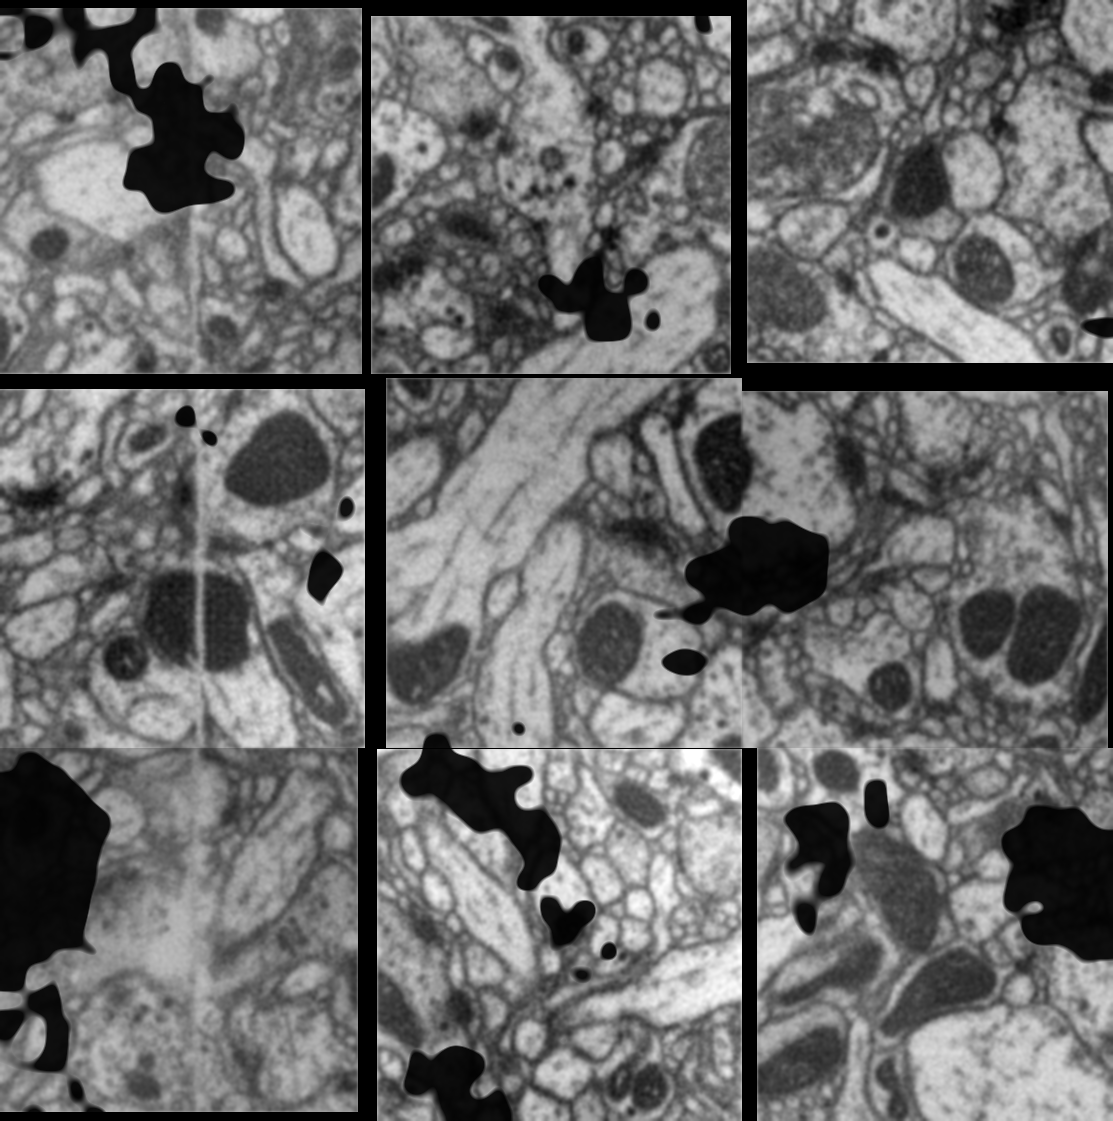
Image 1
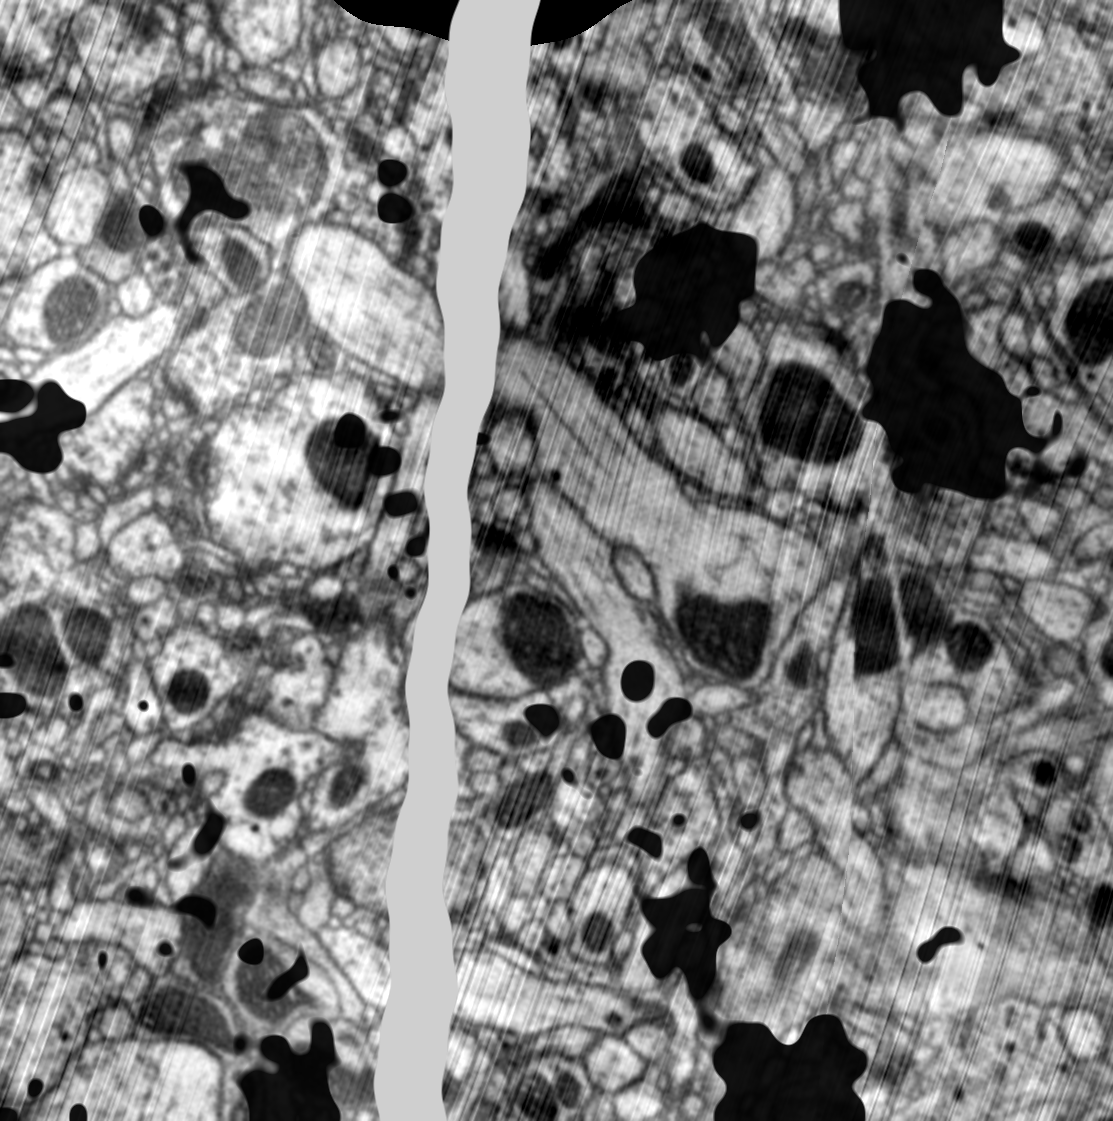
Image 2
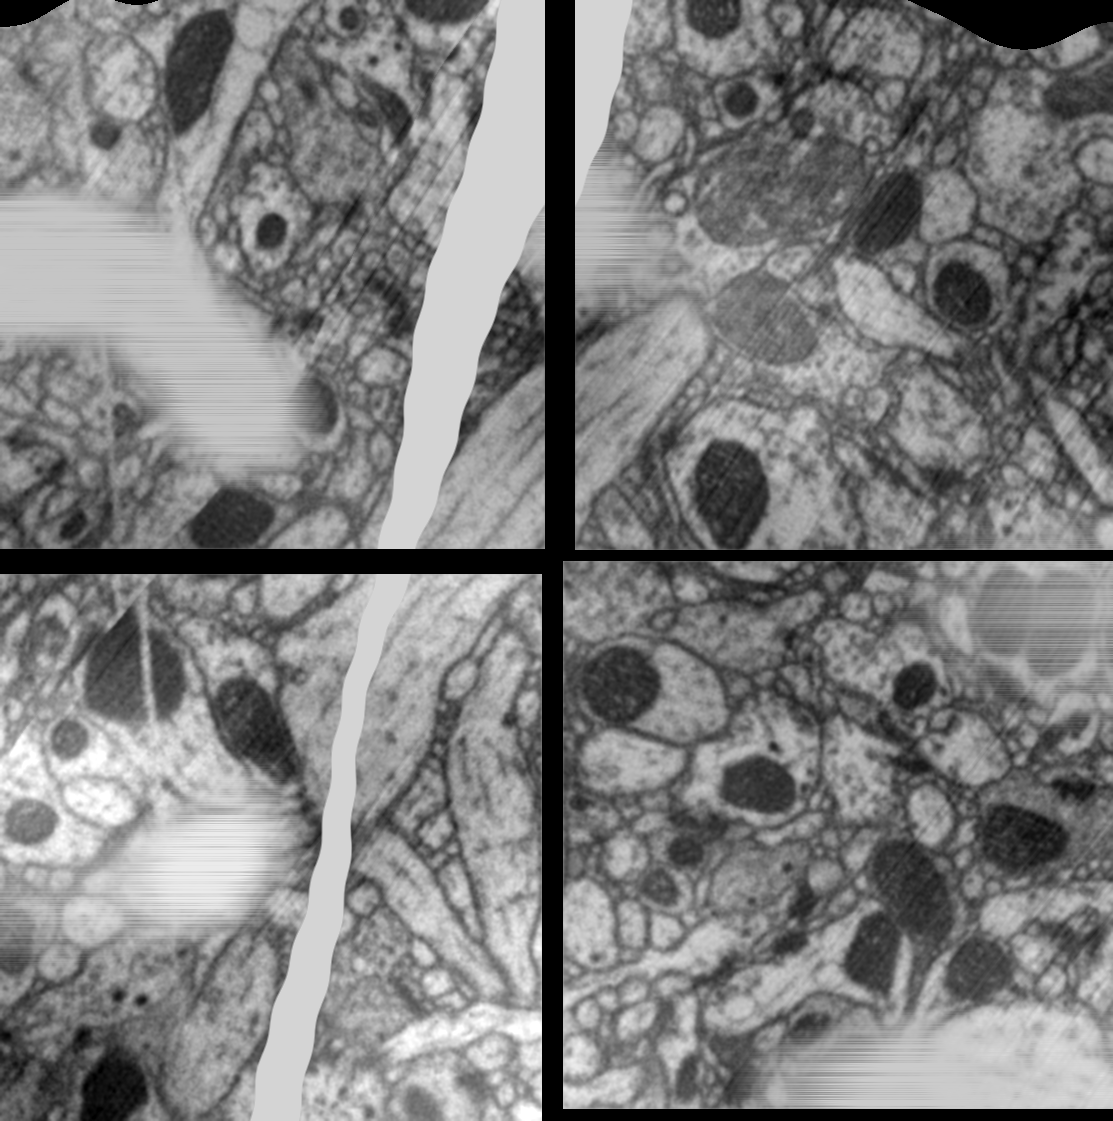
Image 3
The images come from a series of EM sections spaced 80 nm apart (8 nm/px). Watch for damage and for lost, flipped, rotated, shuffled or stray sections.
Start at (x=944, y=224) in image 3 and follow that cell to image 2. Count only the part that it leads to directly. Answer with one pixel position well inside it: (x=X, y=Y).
(x=72, y=212)

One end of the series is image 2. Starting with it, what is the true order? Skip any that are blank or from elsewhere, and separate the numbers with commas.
2, 1, 3

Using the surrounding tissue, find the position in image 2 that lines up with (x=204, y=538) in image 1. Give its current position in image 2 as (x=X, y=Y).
(x=884, y=531)

